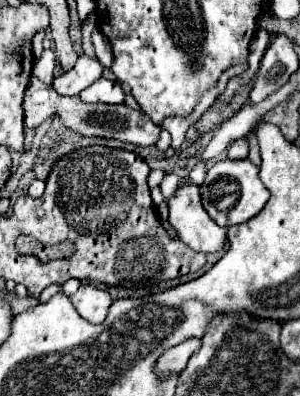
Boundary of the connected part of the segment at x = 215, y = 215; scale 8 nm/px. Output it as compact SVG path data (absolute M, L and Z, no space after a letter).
M224 159L224 161L218 161L216 165L210 167L204 183L200 185L200 195L202 195L202 205L204 205L206 213L220 227L230 227L230 225L246 223L254 215L258 215L262 211L262 207L266 205L270 191L260 181L258 167L250 159L242 159L242 161Z

